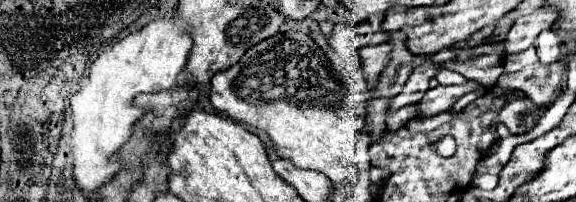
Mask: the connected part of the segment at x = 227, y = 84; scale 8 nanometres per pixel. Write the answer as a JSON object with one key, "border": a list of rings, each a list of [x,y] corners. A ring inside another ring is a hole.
{"border":[[[289,31],[277,33],[255,47],[251,47],[239,63],[231,69],[217,73],[211,79],[211,105],[231,117],[233,121],[245,121],[247,125],[261,129],[269,135],[279,151],[279,157],[291,159],[301,169],[311,169],[327,175],[335,185],[355,185],[359,181],[359,167],[355,163],[357,127],[361,131],[363,119],[357,113],[345,113],[349,87],[339,79],[323,49],[305,33]]]}

